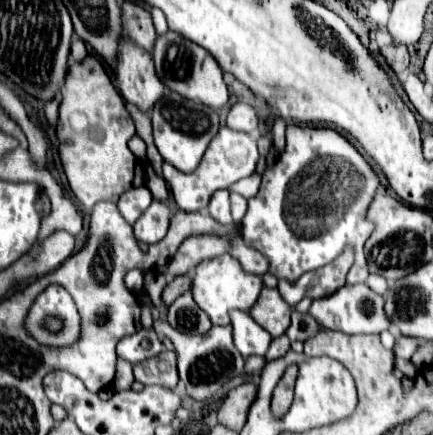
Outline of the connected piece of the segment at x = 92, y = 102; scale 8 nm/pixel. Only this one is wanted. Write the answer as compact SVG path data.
M86 58L84 62L74 64L62 88L56 138L70 189L88 212L100 200L116 202L124 190L136 184L134 170L138 158L128 148L128 140L134 134L134 122L104 66L96 58Z

